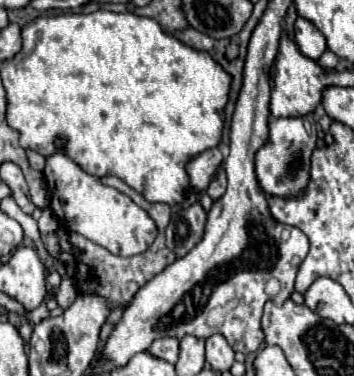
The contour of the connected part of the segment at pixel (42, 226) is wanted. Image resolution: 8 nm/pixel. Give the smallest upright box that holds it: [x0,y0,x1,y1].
[38,208,59,234]

